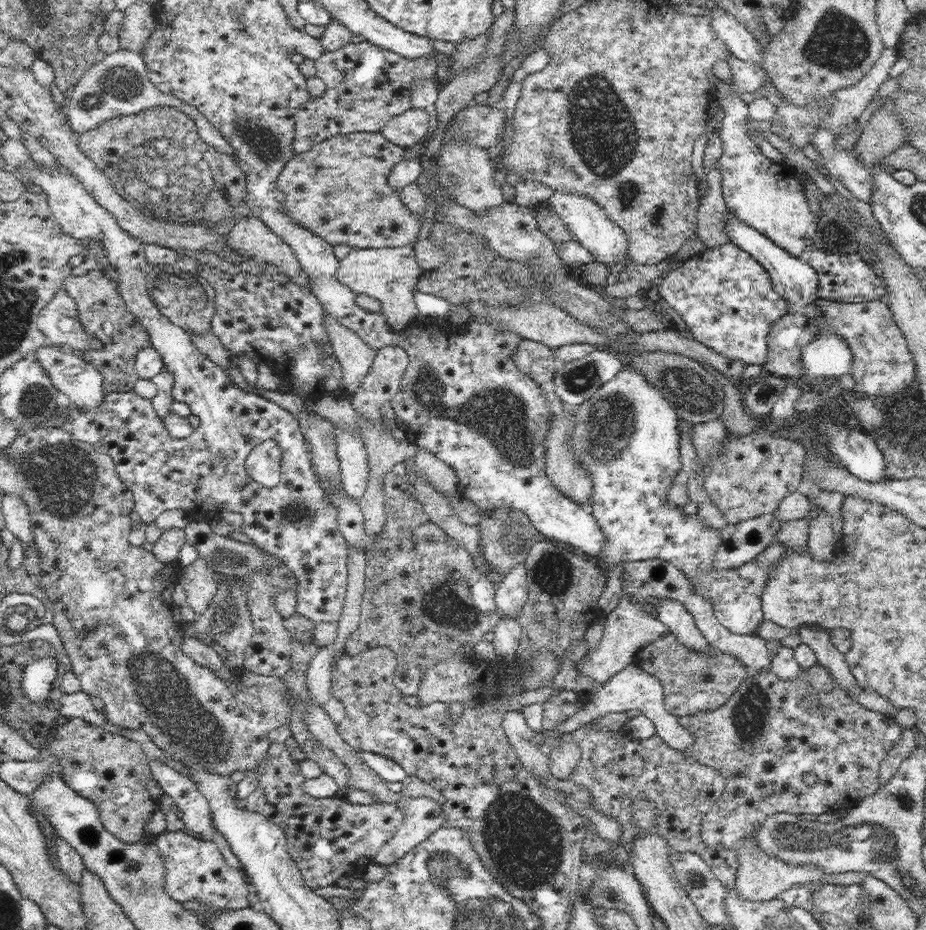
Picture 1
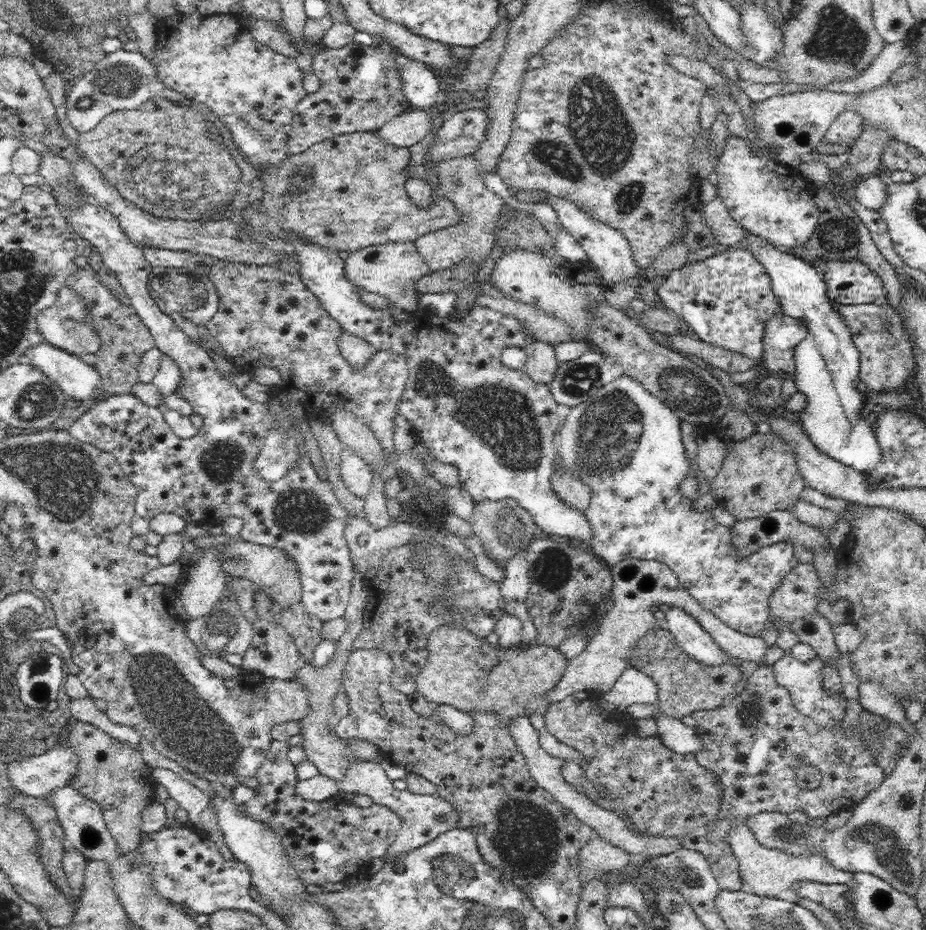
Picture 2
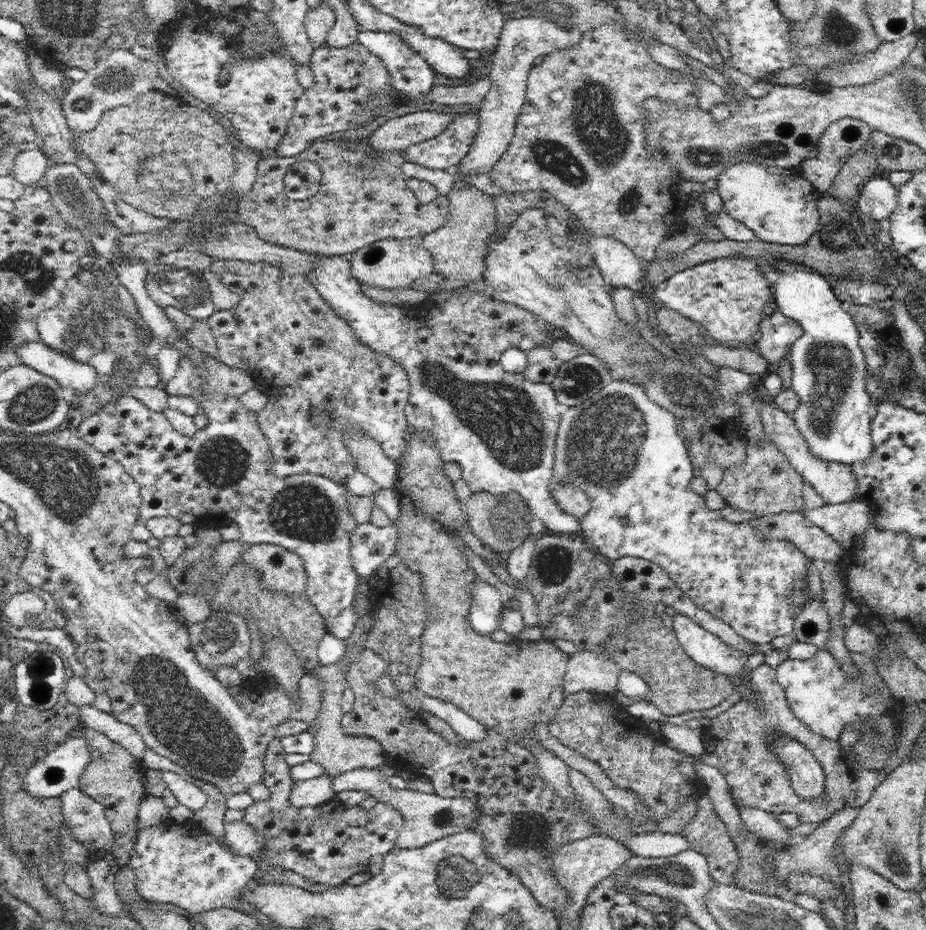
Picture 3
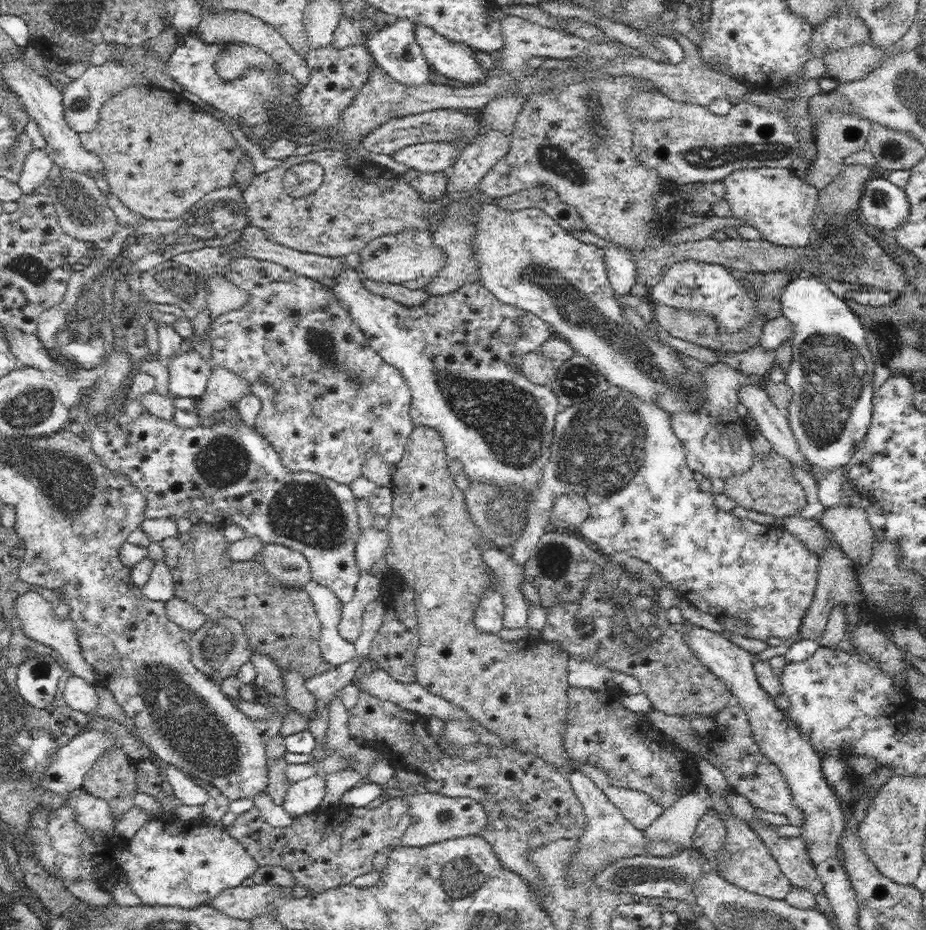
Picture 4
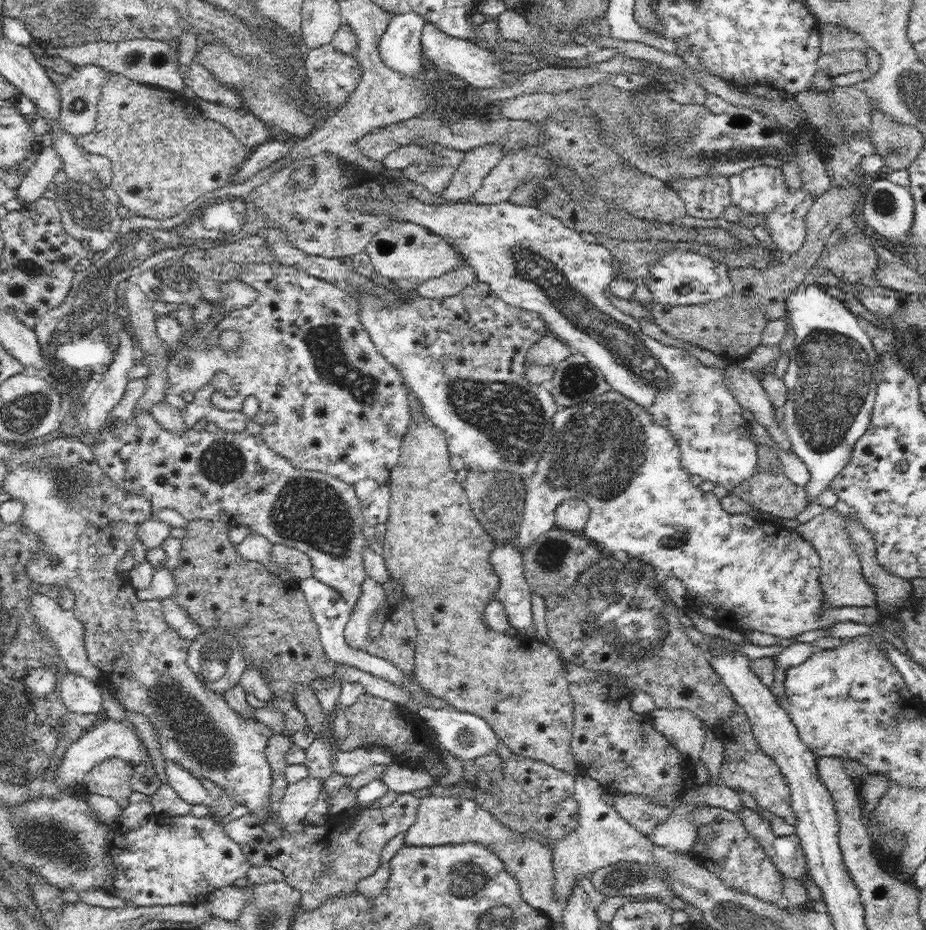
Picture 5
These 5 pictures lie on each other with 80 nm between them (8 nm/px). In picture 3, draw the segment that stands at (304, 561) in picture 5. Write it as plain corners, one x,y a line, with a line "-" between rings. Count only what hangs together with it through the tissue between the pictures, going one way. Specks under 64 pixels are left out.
276,544
250,545
236,566
240,564
254,569
254,573
262,579
262,585
272,592
300,596
307,589
308,575
300,557

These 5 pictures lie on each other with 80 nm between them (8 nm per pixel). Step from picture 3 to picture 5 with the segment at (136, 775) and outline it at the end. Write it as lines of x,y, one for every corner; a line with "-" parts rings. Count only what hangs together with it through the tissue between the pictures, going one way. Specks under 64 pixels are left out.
118,757
107,758
84,776
82,784
86,792
108,796
121,808
126,808
133,793
130,781
134,767

